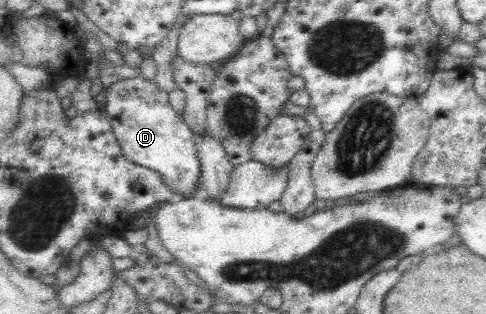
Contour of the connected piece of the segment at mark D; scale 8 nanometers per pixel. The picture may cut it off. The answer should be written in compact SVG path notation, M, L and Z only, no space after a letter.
M142 75L125 78L104 90L105 112L127 159L161 174L161 179L179 197L193 197L201 189L196 135L169 103L169 94Z

